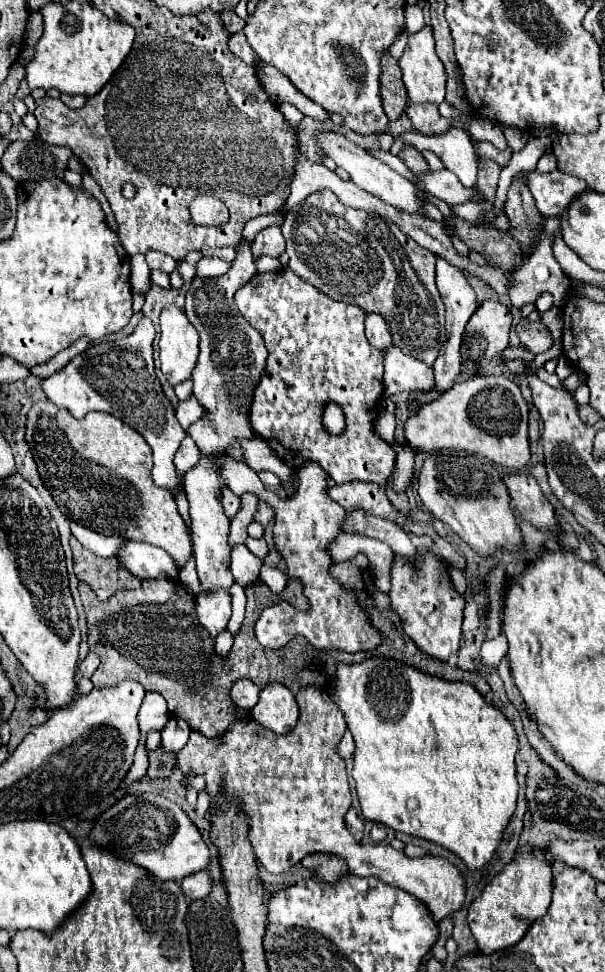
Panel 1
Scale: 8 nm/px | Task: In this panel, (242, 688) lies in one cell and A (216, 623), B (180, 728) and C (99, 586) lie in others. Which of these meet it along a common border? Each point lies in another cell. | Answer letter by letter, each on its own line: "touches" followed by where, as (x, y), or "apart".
A: apart
B: apart
C: apart

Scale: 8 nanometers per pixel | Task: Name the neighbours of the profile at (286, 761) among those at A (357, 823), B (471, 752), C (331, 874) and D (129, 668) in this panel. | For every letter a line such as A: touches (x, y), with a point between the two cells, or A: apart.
A: touches (346, 821)
B: touches (338, 708)
C: touches (328, 853)
D: touches (212, 737)

